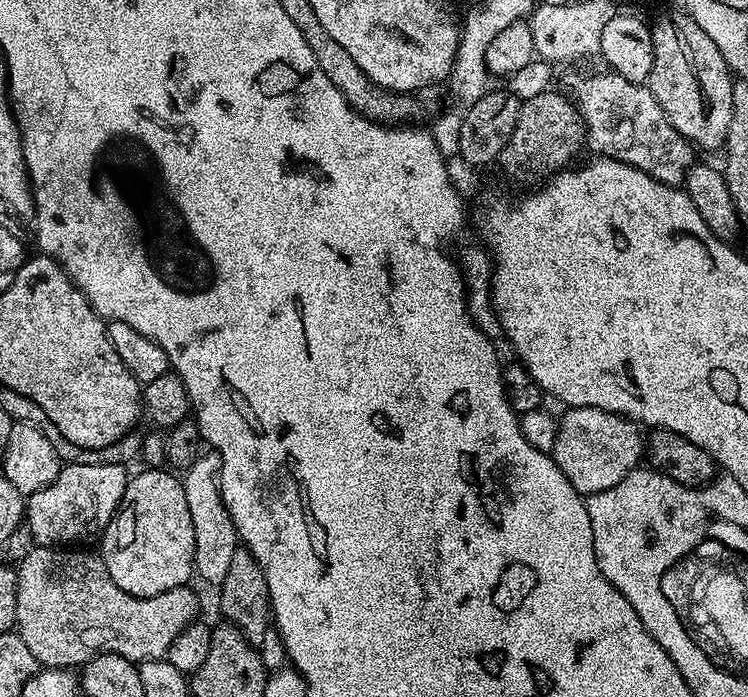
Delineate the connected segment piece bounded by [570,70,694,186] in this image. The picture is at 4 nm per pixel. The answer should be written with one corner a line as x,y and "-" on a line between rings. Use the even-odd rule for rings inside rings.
603,71
574,81
572,92
570,91
571,99
579,110
580,117
584,120
587,151
589,153
592,151
592,154
600,158
626,162
630,166
650,174
663,184
683,185
684,174
694,163
693,145
689,144
682,134
678,134
678,130
674,130
674,126
666,118
662,106
658,106
654,94
648,89
647,83
635,84
614,71

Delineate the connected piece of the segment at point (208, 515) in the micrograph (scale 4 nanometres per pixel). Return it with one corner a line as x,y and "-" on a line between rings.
214,450
203,451
199,458
185,469
183,475
186,502
189,505
190,518
193,519
195,540
194,570
212,586
218,586
230,570
234,550
239,545
239,536
233,520
221,498
221,456

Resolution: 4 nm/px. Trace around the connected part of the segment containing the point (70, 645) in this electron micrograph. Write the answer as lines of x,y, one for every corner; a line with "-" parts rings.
34,546
18,565
15,631
26,642
37,665
72,670
103,652
113,652
133,662
165,659
174,638
178,638
178,634
182,634
182,630
186,630
186,626
193,624
199,617
196,615
200,612
200,600
191,592
191,587
166,590
150,598
138,598
134,594
126,594
126,590
122,590
122,586
110,578
110,570
106,570
99,555
91,556
88,552
80,551
84,550

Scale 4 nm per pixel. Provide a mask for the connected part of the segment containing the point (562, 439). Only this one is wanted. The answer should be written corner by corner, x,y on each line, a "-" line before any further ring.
568,408
565,413
564,417
559,417
556,441
550,455
562,470
562,474
566,474
570,486
574,486
574,490
578,490
581,496
587,498
595,492
610,490
610,486
622,482
622,478
626,478
626,474
633,472
645,459
646,436
636,421
597,408

